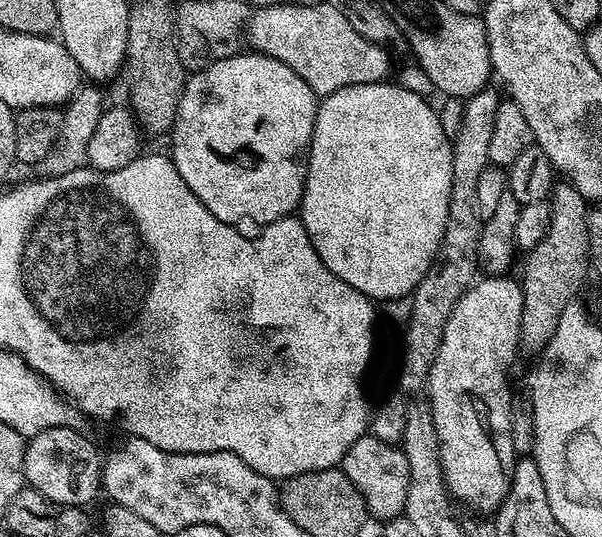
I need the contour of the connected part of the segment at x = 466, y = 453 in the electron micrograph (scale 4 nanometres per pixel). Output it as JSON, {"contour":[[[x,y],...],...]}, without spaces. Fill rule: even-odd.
{"contour":[[[487,274],[484,277],[484,280],[483,277],[476,279],[457,306],[453,306],[441,346],[427,375],[425,400],[431,405],[433,426],[437,426],[439,461],[447,489],[460,505],[468,504],[475,512],[494,514],[507,497],[517,459],[511,437],[513,389],[507,385],[507,371],[515,360],[515,351],[519,352],[521,348],[522,286],[518,279],[510,280],[507,274]]]}

